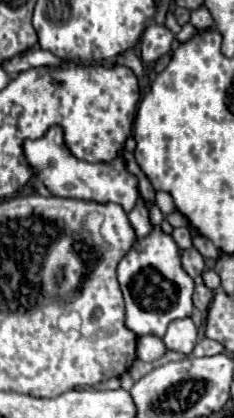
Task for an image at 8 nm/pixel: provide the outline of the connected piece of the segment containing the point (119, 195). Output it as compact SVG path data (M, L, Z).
M53 126L43 138L27 140L25 142L27 162L37 170L37 180L41 180L53 196L61 198L77 198L97 204L119 204L125 212L131 212L139 200L139 180L137 176L129 174L125 168L123 158L117 158L111 164L89 164L77 160L65 146L63 146L63 130Z

